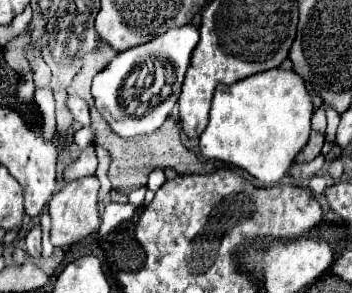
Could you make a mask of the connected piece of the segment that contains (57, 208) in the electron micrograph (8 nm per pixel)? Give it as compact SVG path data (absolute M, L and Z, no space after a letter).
M81 177L69 181L61 191L57 191L49 201L49 215L51 215L51 243L55 247L69 247L99 229L99 211L97 211L97 191L99 179L97 177Z

